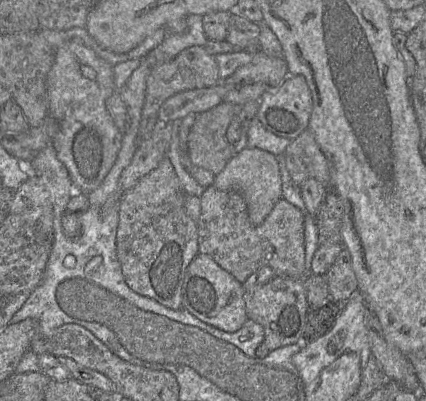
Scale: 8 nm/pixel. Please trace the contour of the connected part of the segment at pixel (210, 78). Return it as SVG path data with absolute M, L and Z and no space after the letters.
M191 46L174 60L179 66L192 70L196 77L196 89L212 87L220 82L215 56L209 54L204 46Z

